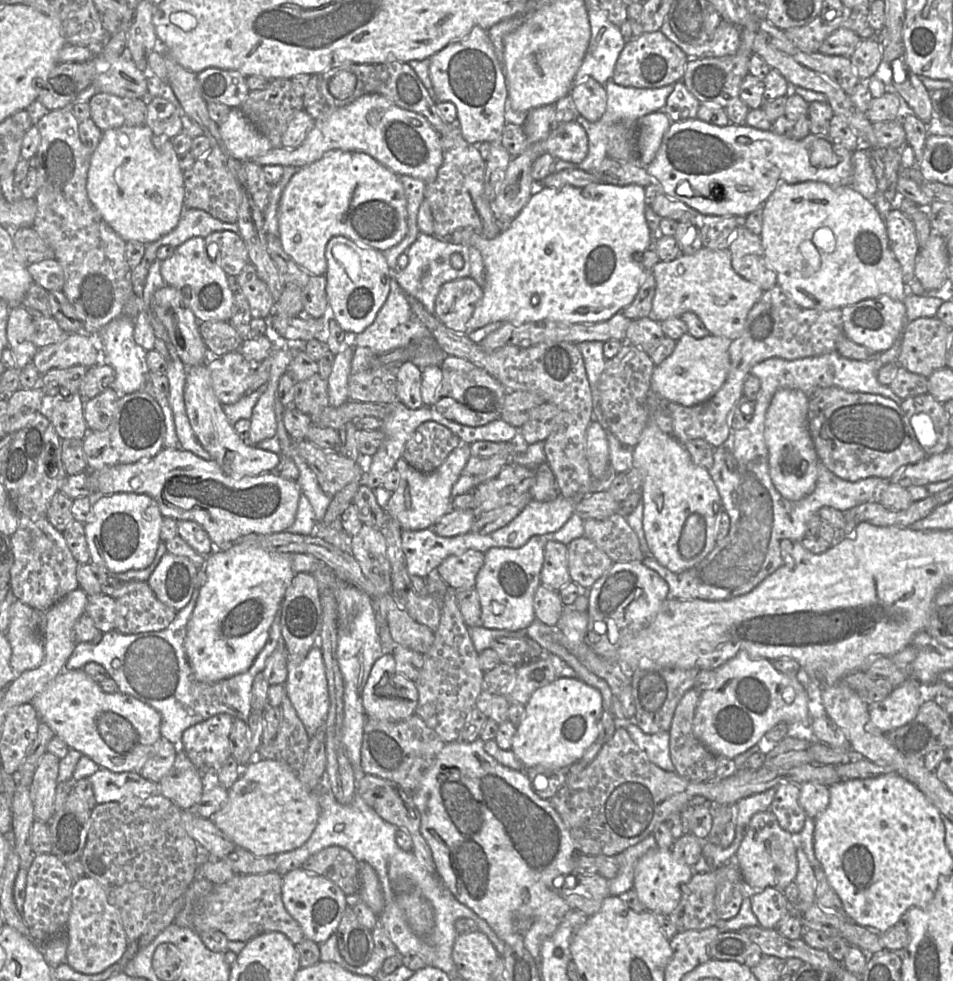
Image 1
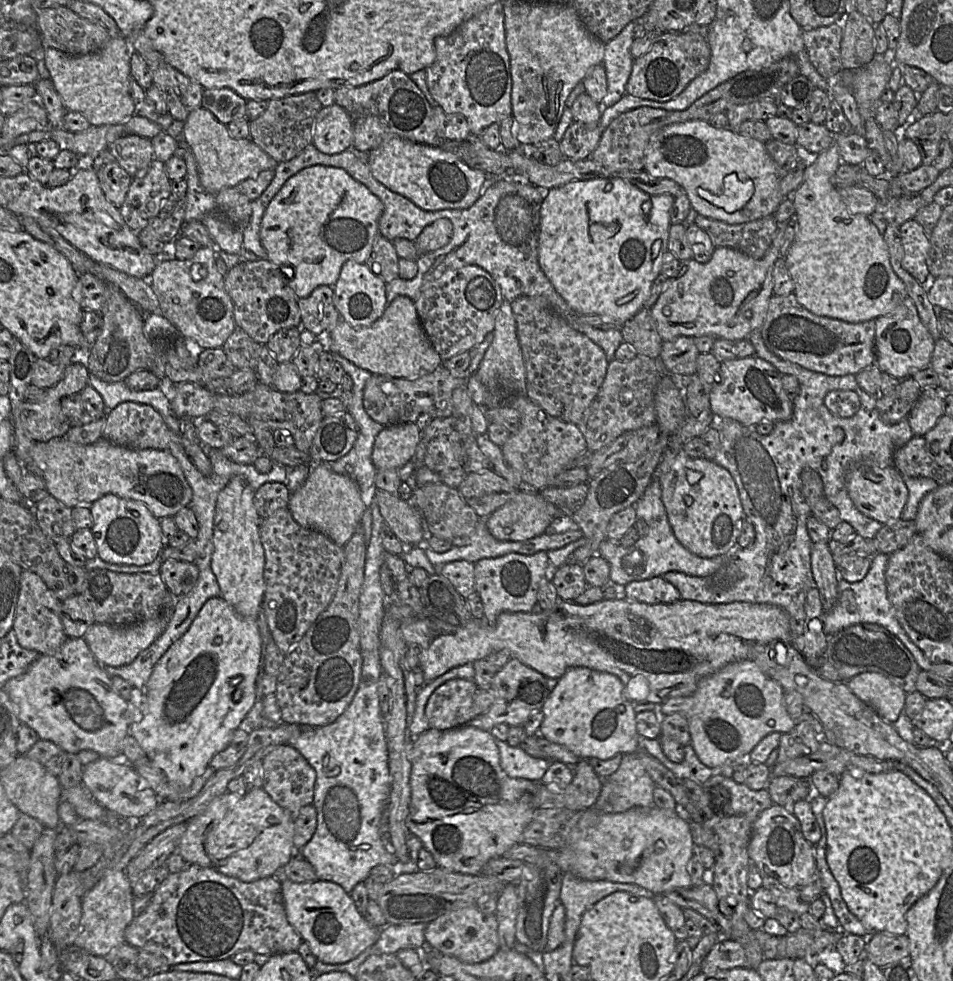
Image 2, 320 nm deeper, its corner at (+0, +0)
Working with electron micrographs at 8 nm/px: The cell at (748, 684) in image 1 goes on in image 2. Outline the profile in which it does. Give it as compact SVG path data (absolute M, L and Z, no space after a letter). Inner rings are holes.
M751 660L730 663L719 671L699 680L695 692L688 697L670 698L658 706L660 716L672 713L682 714L689 723L691 744L699 760L712 770L719 770L724 764L735 764L751 751L767 735L791 732L796 721L788 714L784 703L784 689L767 677Z

